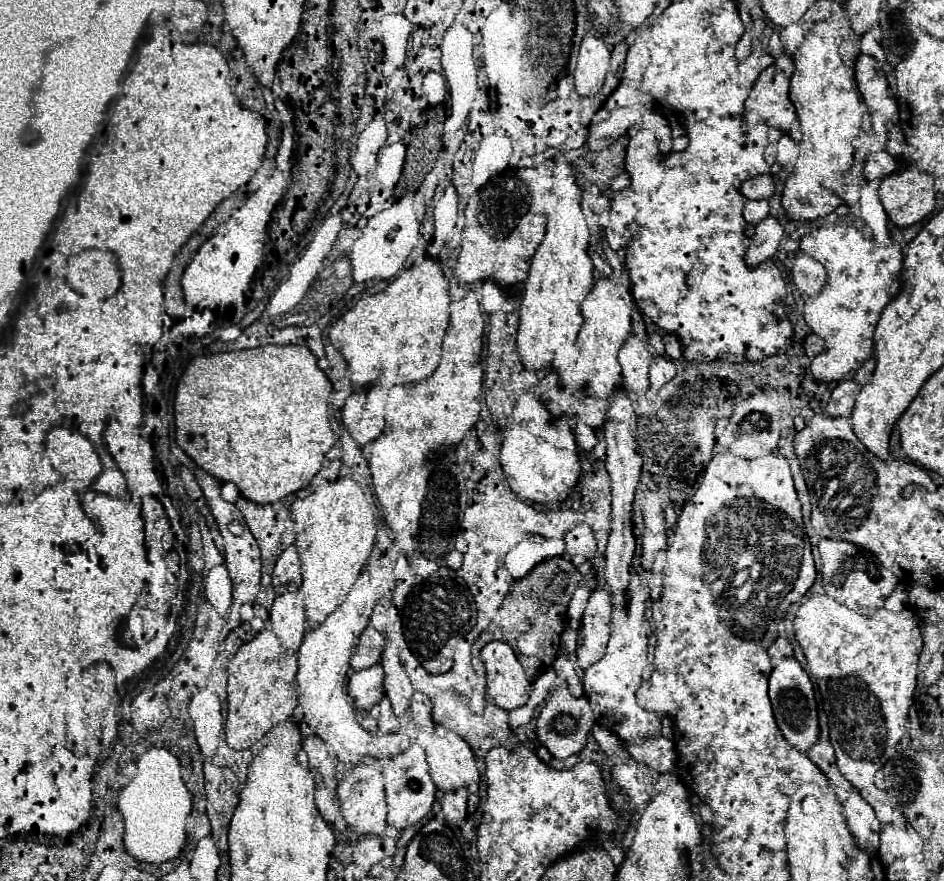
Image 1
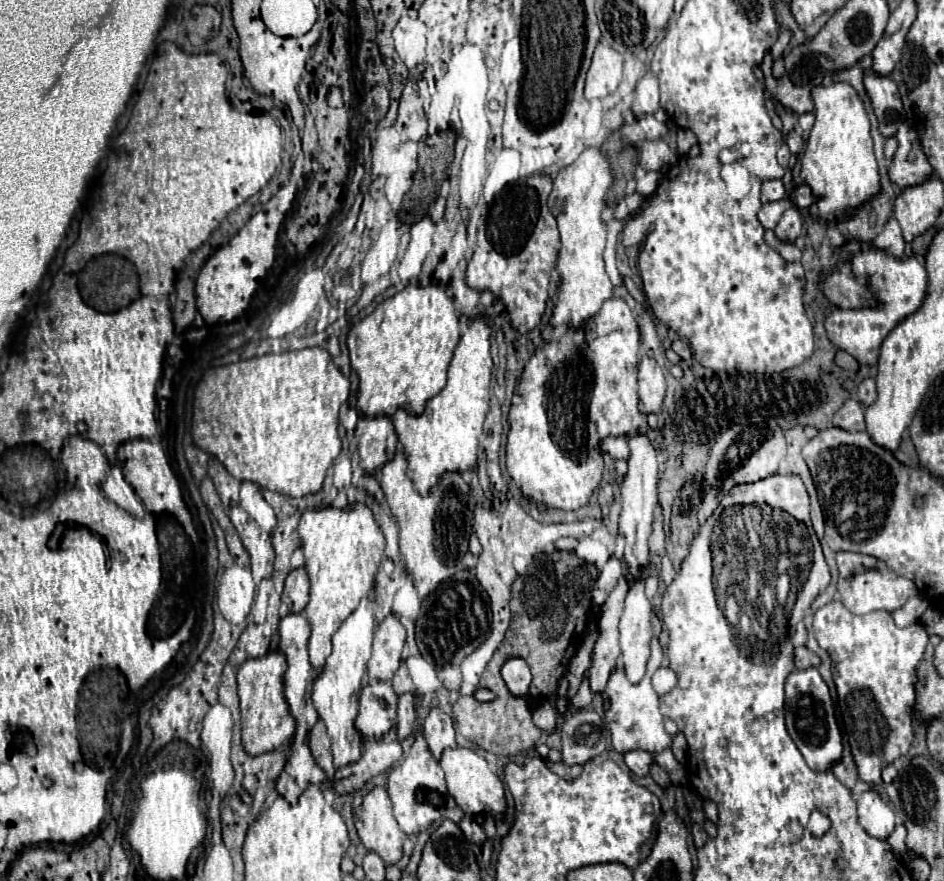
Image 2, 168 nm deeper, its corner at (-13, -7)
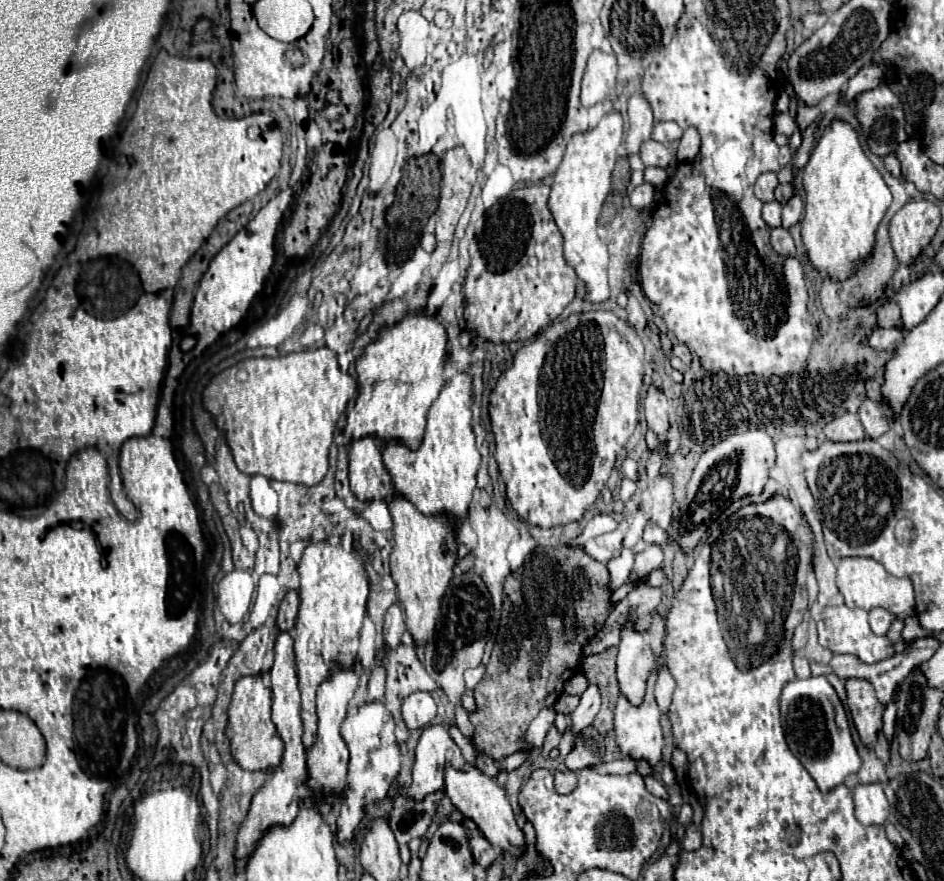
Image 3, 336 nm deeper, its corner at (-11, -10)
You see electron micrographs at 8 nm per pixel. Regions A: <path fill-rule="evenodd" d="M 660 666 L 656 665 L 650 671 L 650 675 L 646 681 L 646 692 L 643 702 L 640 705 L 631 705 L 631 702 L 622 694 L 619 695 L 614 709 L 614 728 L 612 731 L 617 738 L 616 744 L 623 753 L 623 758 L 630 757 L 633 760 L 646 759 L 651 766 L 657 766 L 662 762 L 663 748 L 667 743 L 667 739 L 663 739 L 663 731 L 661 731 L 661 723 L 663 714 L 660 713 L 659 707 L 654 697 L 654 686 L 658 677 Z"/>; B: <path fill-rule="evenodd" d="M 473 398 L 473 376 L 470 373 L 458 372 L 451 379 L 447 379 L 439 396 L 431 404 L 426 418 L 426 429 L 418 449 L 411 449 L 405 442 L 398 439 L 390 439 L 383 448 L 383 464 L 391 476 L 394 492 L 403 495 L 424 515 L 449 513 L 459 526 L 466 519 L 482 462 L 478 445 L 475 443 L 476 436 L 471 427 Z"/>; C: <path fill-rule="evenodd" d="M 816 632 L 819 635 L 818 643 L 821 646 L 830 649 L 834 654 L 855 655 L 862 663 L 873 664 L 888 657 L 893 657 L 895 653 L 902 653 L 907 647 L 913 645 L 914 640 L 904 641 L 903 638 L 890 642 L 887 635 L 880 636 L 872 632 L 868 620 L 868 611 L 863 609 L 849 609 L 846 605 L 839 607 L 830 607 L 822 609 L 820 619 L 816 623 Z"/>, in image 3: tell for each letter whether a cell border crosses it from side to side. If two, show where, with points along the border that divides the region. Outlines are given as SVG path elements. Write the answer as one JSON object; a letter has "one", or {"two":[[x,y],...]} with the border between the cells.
{"A":"one","B":"one","C":"one"}

